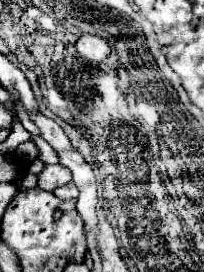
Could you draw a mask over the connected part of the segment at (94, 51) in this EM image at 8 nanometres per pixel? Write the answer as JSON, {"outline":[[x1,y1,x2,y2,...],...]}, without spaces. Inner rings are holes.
{"outline":[[81,35,75,47,79,55,91,63,101,63,105,57,109,57,109,43,99,35]]}

